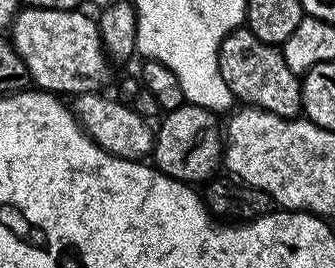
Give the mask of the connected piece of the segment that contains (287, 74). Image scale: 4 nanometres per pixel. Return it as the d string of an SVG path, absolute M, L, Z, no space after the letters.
M238 27L222 39L218 60L220 73L228 89L232 89L235 100L285 119L293 119L301 112L302 85L299 76L288 69L288 61L284 61L281 50L275 44L260 41L249 27Z

